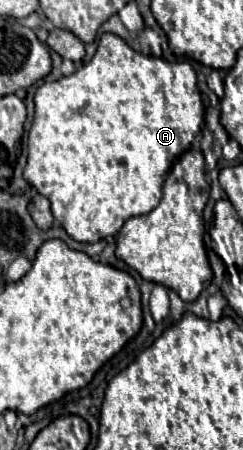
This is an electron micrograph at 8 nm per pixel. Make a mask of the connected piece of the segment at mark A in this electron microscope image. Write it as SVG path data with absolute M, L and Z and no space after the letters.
M102 34L98 42L98 50L94 58L84 64L80 70L76 70L70 76L64 76L56 82L44 82L34 96L36 102L36 114L34 122L28 134L28 164L24 168L24 178L42 194L50 200L52 204L52 214L60 222L60 226L68 232L70 238L78 242L98 242L102 238L118 234L118 230L124 226L124 222L132 216L140 216L150 212L152 208L158 206L162 198L162 184L172 168L172 164L178 160L178 156L192 148L192 142L200 134L200 126L204 122L204 104L200 90L196 86L196 72L188 62L168 62L162 57L144 56L140 52L134 52L122 38L116 34Z

